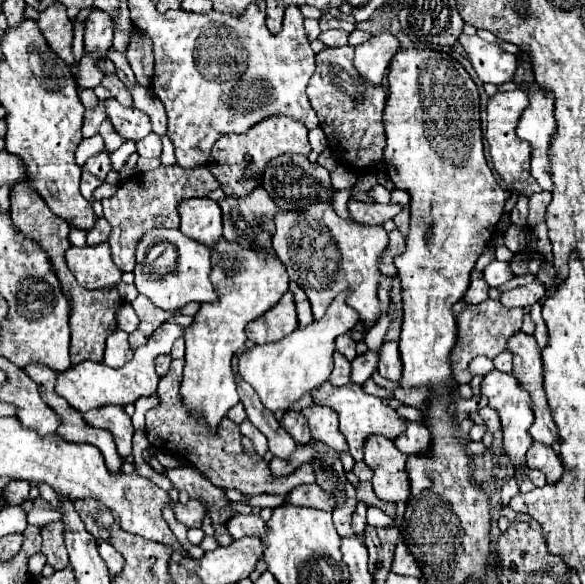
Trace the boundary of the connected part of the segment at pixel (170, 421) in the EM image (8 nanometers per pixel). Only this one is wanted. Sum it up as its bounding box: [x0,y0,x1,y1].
[146,360,288,496]

